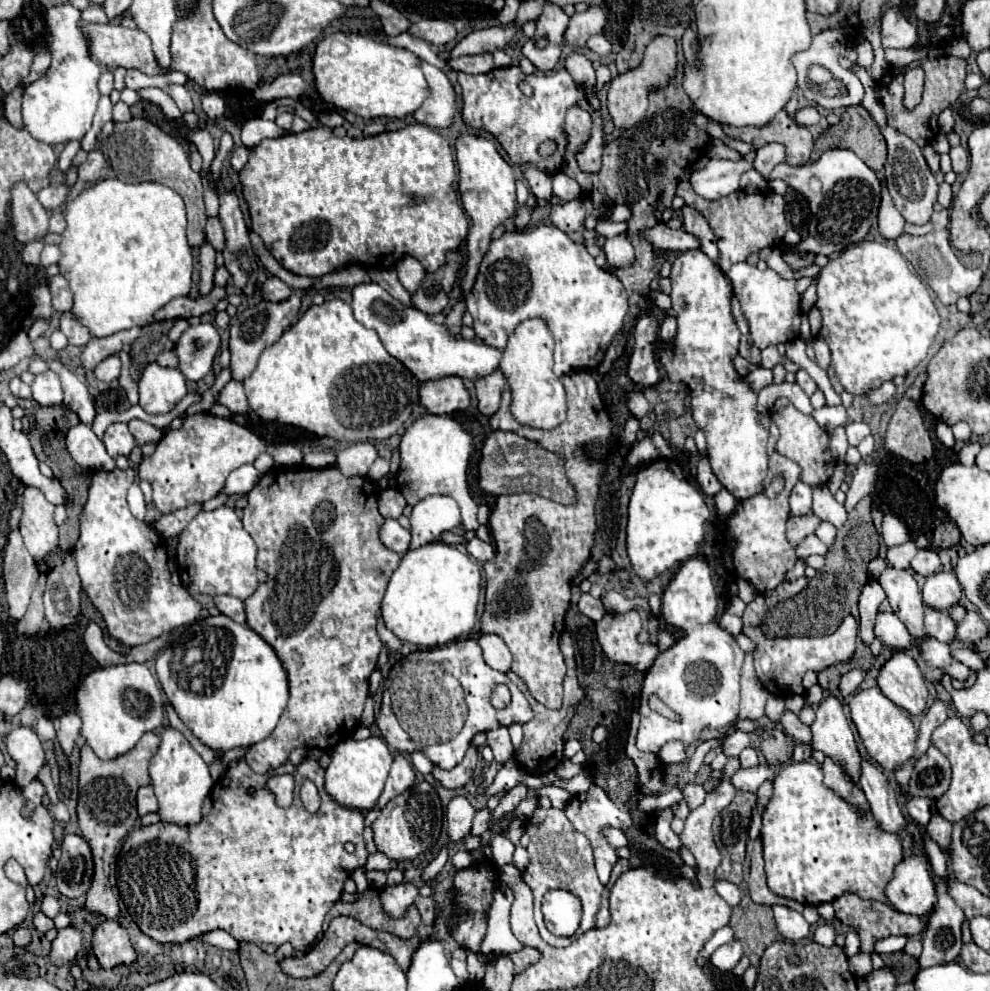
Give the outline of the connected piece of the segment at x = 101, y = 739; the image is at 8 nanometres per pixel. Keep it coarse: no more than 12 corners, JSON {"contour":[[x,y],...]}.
{"contour":[[146,664],[90,672],[80,734],[100,760],[164,724]]}

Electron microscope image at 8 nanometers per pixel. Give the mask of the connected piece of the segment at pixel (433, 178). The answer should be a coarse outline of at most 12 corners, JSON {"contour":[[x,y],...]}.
{"contour":[[422,124],[262,140],[252,230],[294,274],[426,272],[468,236]]}

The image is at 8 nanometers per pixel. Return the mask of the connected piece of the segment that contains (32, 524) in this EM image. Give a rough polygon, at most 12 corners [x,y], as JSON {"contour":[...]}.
{"contour":[[28,486],[20,534],[40,562],[58,548],[54,504]]}

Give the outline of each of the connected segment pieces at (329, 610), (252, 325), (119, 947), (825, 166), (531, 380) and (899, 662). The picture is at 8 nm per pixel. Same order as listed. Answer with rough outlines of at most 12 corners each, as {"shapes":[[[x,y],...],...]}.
{"shapes":[[[280,468],[242,522],[246,624],[290,700],[244,760],[352,738],[400,556],[378,486]],[[304,292],[230,320],[230,372],[244,382],[292,324]],[[114,920],[96,928],[92,950],[104,970],[136,960]],[[852,150],[774,168],[810,204],[800,250],[862,242],[880,180]],[[522,322],[502,352],[512,416],[530,428],[566,418],[554,338]],[[896,652],[878,686],[896,706],[918,716],[928,688],[916,660]]]}

